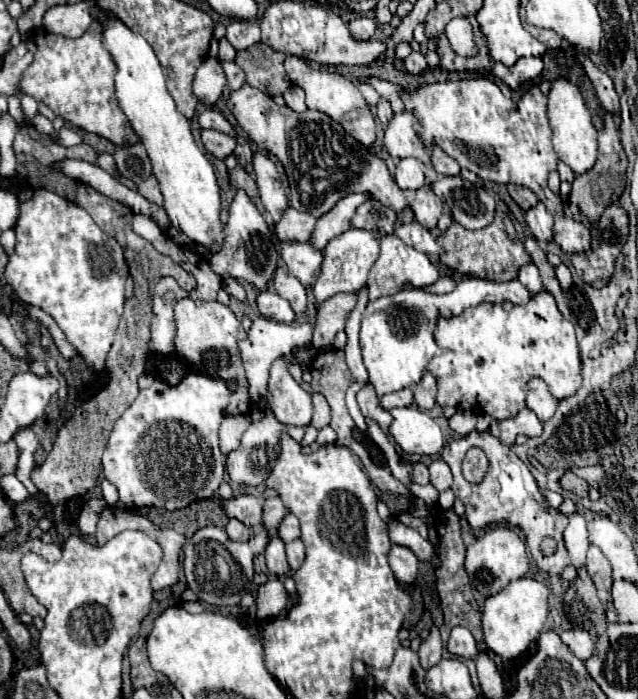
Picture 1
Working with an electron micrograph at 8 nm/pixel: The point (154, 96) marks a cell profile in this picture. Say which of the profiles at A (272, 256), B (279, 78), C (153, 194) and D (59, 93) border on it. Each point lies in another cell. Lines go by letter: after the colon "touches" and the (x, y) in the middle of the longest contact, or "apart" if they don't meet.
A: touches (223, 240)
B: apart
C: touches (159, 187)
D: touches (113, 80)

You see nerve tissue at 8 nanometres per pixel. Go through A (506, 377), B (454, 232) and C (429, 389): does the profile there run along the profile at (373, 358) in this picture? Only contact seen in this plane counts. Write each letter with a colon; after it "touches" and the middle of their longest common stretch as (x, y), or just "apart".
A: touches (450, 317)
B: touches (488, 279)
C: touches (419, 380)

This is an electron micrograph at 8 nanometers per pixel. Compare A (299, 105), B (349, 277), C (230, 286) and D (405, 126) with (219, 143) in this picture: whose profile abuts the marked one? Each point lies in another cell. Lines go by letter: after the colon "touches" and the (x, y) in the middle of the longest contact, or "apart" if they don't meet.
A: apart
B: apart
C: apart
D: apart

